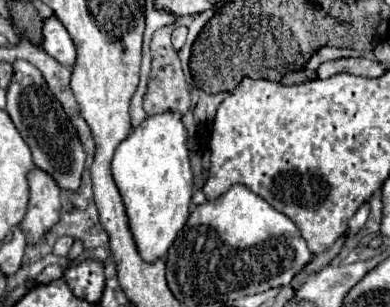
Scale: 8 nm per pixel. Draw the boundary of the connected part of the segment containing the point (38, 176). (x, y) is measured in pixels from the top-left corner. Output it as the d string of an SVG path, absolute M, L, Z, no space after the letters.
M34 169L28 175L28 183L30 205L26 217L18 227L26 235L26 243L36 245L60 219L60 189L52 181L52 177L40 169Z

